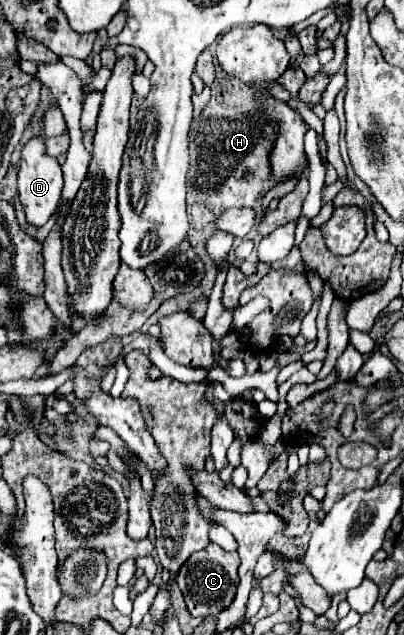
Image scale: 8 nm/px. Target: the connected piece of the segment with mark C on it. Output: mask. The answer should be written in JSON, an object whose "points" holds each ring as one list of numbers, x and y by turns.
{"points":[[211,544,201,552,193,552,187,558,187,564,179,568,175,580,179,584,179,590,185,596,185,604,195,618,205,618,205,616,217,616,231,600,235,600,235,588,239,584,237,576,239,568,239,554,237,552,225,552,221,546]]}

